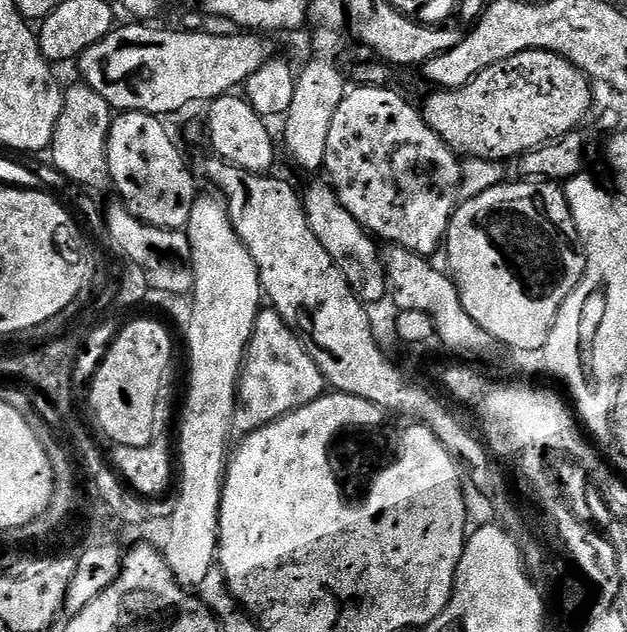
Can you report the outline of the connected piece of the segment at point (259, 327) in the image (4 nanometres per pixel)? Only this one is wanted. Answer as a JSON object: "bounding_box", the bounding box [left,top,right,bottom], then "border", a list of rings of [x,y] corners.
{"bounding_box":[235,309,325,436],"border":[[[261,309],[254,324],[252,338],[248,342],[248,351],[244,353],[244,368],[240,372],[240,389],[236,400],[235,429],[241,430],[241,435],[247,436],[253,430],[260,430],[272,422],[277,422],[279,418],[286,416],[292,410],[297,410],[314,400],[323,398],[325,393],[324,376],[315,360],[308,355],[305,343],[301,341],[296,331],[284,323],[277,310]]]}

